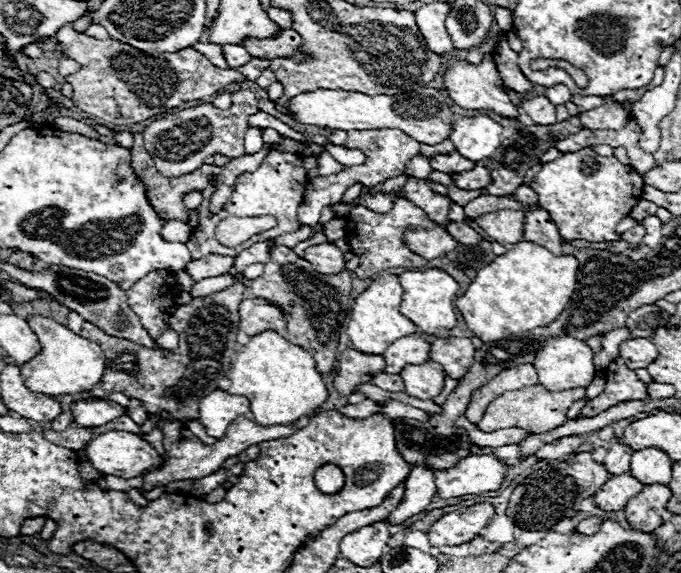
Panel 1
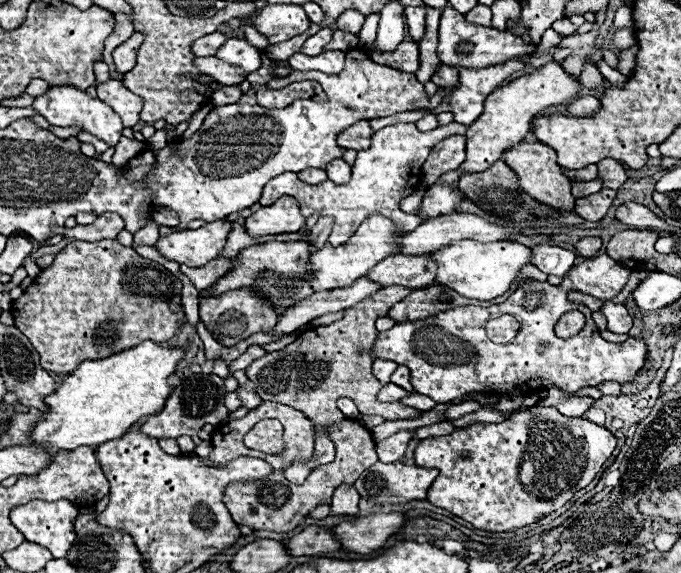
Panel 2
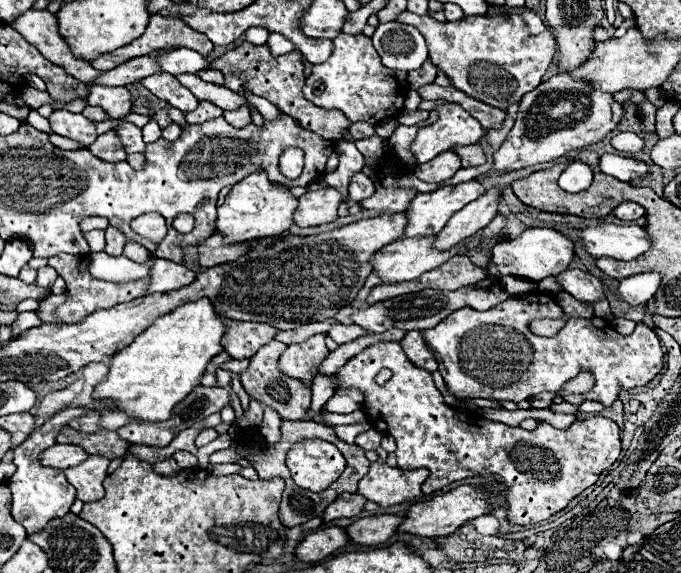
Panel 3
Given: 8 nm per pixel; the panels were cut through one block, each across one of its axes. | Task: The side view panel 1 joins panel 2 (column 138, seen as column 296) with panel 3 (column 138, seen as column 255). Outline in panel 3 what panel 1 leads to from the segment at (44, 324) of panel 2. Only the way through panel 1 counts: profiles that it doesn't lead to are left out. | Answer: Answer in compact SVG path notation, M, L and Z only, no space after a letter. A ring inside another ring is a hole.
M58 254L52 256L48 260L48 266L52 266L64 280L70 292L70 300L66 304L62 304L60 308L56 308L56 316L62 322L80 322L84 320L90 312L96 312L100 308L110 308L122 302L130 302L138 296L146 294L146 280L134 280L134 282L124 282L124 284L110 284L110 282L102 282L90 276L88 272L88 256L66 256L66 254Z

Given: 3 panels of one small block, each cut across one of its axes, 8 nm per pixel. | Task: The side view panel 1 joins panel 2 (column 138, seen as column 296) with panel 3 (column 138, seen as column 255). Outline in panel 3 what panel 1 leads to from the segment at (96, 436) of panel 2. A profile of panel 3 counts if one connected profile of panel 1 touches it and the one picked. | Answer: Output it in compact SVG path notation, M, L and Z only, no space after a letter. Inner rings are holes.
M210 298L178 306L170 314L158 318L136 340L116 354L110 376L94 390L94 398L118 400L118 410L136 420L162 422L168 420L174 406L182 402L200 382L208 362L224 352L222 336L226 334L226 318L214 310Z

